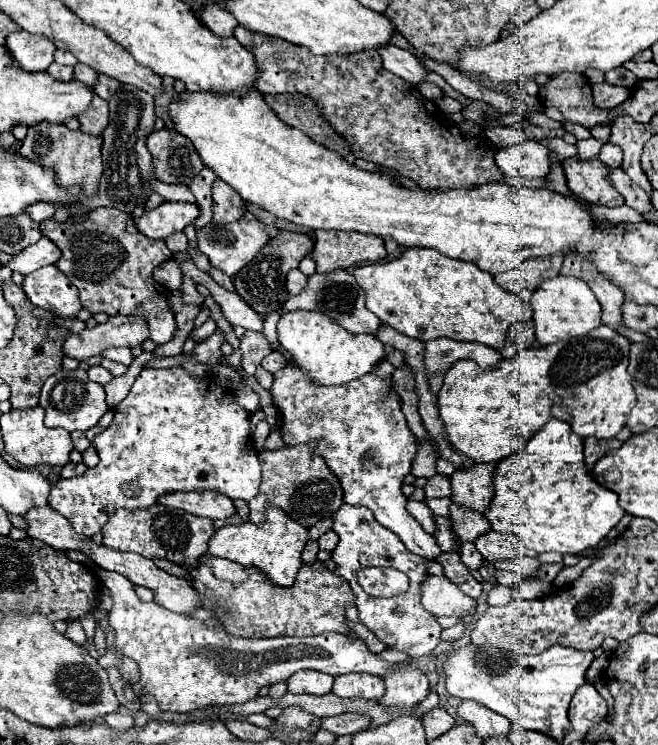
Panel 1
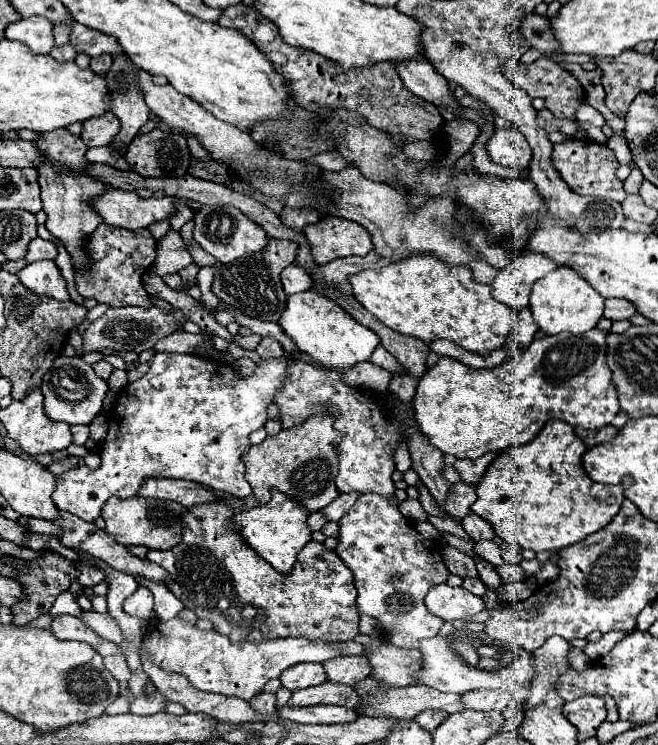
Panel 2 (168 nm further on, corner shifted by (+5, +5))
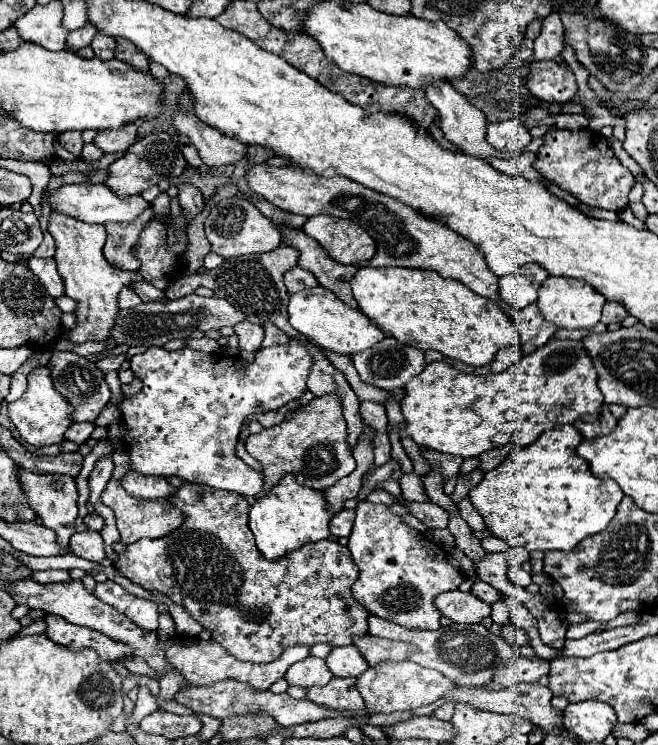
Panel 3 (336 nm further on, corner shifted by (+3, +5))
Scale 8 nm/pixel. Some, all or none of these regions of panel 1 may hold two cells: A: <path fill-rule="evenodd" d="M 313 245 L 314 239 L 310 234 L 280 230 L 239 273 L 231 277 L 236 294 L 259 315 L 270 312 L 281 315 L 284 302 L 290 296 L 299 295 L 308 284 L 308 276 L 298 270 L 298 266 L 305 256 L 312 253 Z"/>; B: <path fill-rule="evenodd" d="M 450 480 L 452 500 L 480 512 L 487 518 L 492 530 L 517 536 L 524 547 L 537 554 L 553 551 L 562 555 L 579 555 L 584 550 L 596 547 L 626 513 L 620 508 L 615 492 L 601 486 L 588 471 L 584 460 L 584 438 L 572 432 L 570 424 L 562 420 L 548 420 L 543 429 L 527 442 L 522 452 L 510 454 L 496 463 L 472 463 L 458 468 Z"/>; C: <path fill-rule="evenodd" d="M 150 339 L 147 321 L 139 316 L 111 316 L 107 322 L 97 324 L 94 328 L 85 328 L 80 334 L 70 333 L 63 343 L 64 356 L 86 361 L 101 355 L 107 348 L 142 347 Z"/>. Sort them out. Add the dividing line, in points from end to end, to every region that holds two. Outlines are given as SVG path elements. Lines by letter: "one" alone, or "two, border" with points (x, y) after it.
A: two, border (297, 268), (294, 267), (285, 277), (285, 287), (290, 295)
B: two, border (496, 463), (492, 476), (492, 498), (483, 513)
C: one

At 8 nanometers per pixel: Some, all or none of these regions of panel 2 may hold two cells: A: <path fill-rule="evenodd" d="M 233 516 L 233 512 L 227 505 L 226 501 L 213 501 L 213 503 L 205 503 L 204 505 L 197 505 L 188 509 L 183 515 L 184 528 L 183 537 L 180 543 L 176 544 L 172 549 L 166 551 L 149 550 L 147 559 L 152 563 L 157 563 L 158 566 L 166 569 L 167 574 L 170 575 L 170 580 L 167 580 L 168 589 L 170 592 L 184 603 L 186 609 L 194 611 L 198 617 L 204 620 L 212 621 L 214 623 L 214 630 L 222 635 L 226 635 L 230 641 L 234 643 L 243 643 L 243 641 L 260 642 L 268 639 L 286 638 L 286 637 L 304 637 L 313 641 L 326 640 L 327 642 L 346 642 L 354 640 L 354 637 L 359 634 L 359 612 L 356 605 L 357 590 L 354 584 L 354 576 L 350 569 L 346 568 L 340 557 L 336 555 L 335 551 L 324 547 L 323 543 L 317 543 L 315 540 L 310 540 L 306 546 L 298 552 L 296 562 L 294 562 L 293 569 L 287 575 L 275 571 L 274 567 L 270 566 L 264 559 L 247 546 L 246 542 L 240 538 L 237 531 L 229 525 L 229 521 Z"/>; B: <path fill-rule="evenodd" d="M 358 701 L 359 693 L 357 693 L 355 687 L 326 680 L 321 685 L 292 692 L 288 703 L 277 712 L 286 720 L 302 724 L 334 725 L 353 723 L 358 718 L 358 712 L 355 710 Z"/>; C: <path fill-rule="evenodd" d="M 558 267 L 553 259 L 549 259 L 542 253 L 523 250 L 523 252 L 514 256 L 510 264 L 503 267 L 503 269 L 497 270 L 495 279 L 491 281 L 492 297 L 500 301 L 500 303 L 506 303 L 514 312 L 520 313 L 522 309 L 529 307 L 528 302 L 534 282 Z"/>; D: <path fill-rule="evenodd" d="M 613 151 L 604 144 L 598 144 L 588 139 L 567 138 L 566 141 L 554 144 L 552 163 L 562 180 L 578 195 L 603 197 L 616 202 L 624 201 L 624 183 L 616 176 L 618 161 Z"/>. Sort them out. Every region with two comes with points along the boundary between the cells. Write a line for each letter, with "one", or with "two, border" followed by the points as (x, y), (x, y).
A: one
B: two, border (286, 704), (293, 706), (340, 704), (354, 709)
C: one
D: one

